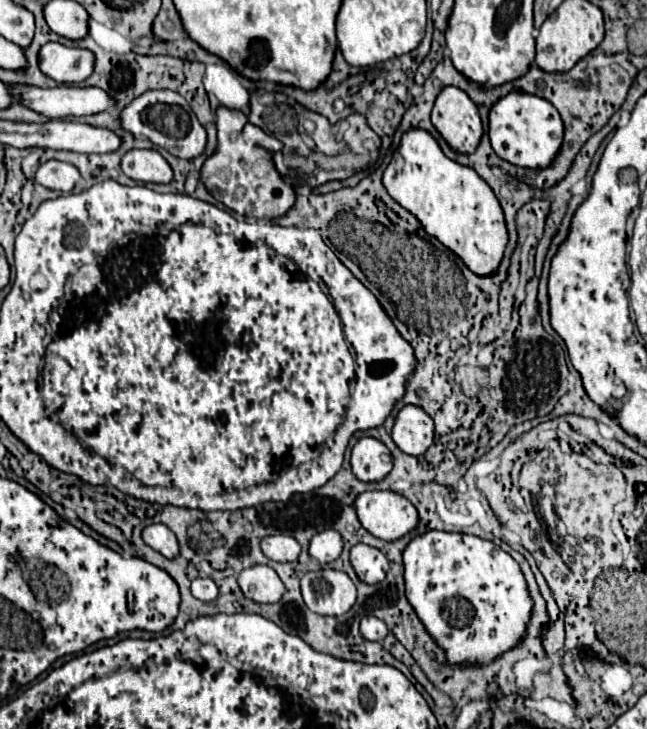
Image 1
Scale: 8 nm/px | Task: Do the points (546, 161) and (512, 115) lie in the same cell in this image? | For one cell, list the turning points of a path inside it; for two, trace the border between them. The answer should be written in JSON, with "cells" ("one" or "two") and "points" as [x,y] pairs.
{"cells":"one","points":[[522,138]]}

